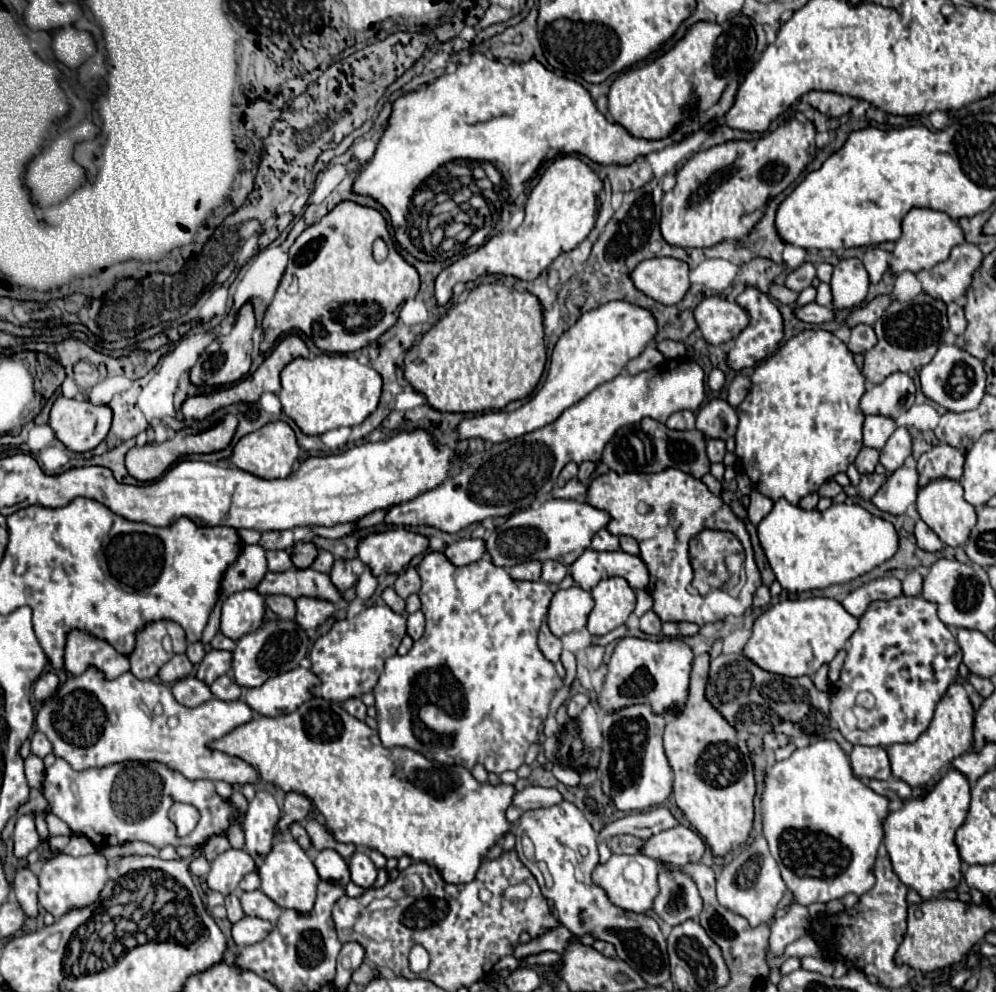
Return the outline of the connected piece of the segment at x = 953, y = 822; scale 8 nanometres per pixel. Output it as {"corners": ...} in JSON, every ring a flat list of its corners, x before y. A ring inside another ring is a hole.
{"corners":[[948,769,932,791,924,797,904,801,904,807,900,811,892,811,884,821,884,845,892,859,894,873,922,899,932,899,958,887,962,879,962,859,954,843,954,833,966,821,968,807,968,779,960,771]]}

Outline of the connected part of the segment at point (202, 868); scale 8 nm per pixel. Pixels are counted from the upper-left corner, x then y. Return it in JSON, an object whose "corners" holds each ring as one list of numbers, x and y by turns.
{"corners":[[198,857,190,863,190,873,196,877,206,877,208,871,210,871,210,863,204,857]]}

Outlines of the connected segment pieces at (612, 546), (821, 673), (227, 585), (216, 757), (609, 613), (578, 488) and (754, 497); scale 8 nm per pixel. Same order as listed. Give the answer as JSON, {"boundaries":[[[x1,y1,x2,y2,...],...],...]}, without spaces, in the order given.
{"boundaries":[[[602,529,602,531,598,531,598,535,594,535,594,539,592,539,592,549,594,549,594,551,618,551,618,549,620,549,618,537,612,535,610,531]],[[822,665,822,667,814,673,812,681,814,681,814,685,816,685,820,691,828,693,828,689,830,689,830,681,828,681,828,667,826,667,826,665]],[[246,545,242,555,234,565,228,567,224,581,222,581,222,595,210,614,208,623,219,623,221,616,221,606,232,593,244,591,244,589,254,589,266,575,266,551,260,545]],[[90,667,80,677,66,679,66,683,60,685,58,691,40,705,40,711,36,715,36,725,50,739,54,755,66,759,74,769,106,767,110,763,122,763,122,761,160,761,166,763,170,769,180,771,188,779,210,779,210,781,222,779,230,785,236,783,256,785,262,779,258,777,254,767,250,767,246,761,238,757,230,757,220,751,212,751,208,747,212,741,228,735,232,729,248,723,250,719,252,719,252,709,244,701,222,703,220,699,210,699,190,709,180,705,174,699,170,687,160,681,150,681,150,679,140,681,132,673,108,681,102,679,100,671,94,671,94,667]],[[622,577,600,581,592,589,592,597,594,609,590,611,586,625,592,635,606,635,618,625,624,625,636,605,634,589]],[[574,479,574,481,566,483,566,487,554,489,552,495,554,495,554,497,560,497,560,499,582,499,582,493,586,495,586,491,588,491,588,485,584,487,584,485,580,485,580,483]],[[756,489,750,493,750,507,748,507,748,517,750,517,750,521,754,523,754,525,758,525,768,513,770,513,770,509,772,509,772,499,768,499,766,495,762,495,762,493,758,493]]]}

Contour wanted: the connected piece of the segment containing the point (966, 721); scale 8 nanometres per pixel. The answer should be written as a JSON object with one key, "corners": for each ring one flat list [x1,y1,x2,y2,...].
{"corners":[[952,683,948,693,938,701,928,731,922,733,914,743,890,745,886,749,890,755,894,777,906,781,910,787,928,785,940,773,940,769,946,767,946,763,972,749,972,733,974,733,974,707,964,687,960,683]]}

